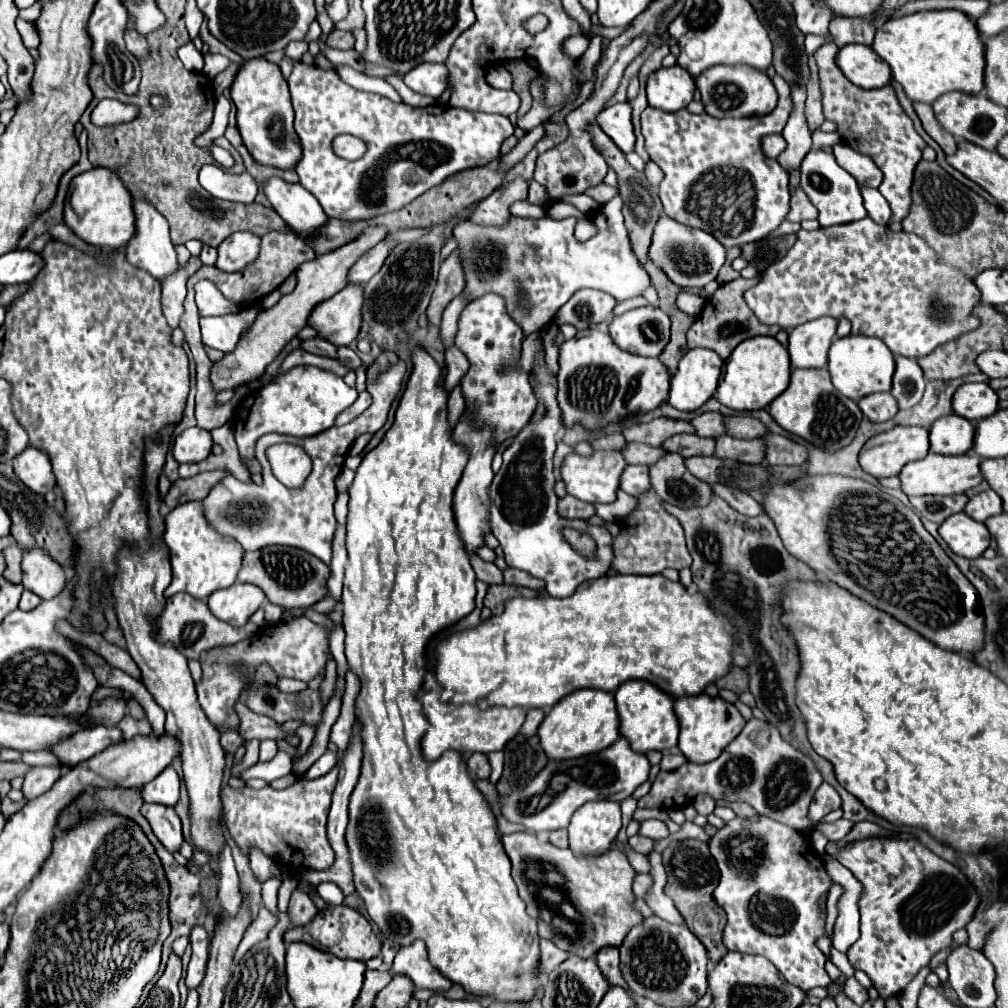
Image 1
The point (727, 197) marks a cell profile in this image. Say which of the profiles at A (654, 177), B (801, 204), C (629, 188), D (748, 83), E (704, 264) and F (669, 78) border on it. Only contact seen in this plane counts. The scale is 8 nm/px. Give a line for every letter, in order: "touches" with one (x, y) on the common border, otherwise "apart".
A: touches (660, 168)
B: touches (789, 205)
C: touches (660, 199)
D: touches (752, 115)
E: touches (696, 228)
F: touches (666, 110)

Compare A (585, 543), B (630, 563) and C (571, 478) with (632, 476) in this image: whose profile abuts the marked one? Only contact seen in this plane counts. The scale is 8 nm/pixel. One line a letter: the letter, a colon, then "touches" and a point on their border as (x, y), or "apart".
A: apart
B: touches (642, 492)
C: touches (619, 477)

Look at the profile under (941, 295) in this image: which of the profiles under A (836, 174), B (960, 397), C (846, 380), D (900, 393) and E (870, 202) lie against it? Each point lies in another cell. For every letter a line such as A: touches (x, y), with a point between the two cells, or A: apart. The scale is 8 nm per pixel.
A: touches (843, 223)
B: apart
C: touches (878, 338)
D: touches (906, 356)
E: touches (875, 221)

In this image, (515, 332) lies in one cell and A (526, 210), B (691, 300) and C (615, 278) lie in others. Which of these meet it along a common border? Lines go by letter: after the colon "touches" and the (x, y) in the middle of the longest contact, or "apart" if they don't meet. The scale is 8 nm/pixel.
A: apart
B: apart
C: touches (505, 307)

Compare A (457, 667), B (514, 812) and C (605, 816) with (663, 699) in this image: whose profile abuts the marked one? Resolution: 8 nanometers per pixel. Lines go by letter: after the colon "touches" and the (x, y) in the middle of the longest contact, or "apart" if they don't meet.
A: touches (647, 681)
B: touches (631, 746)
C: apart

